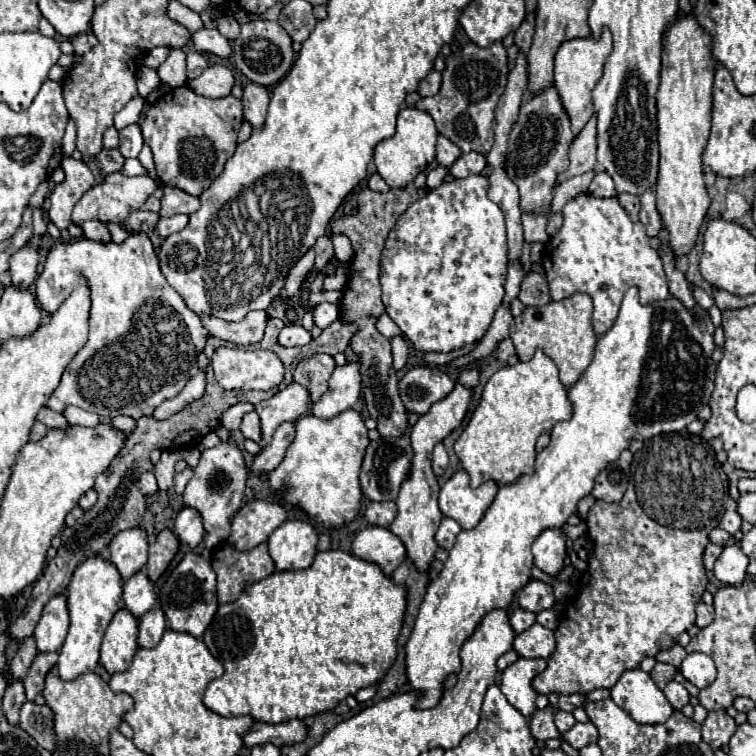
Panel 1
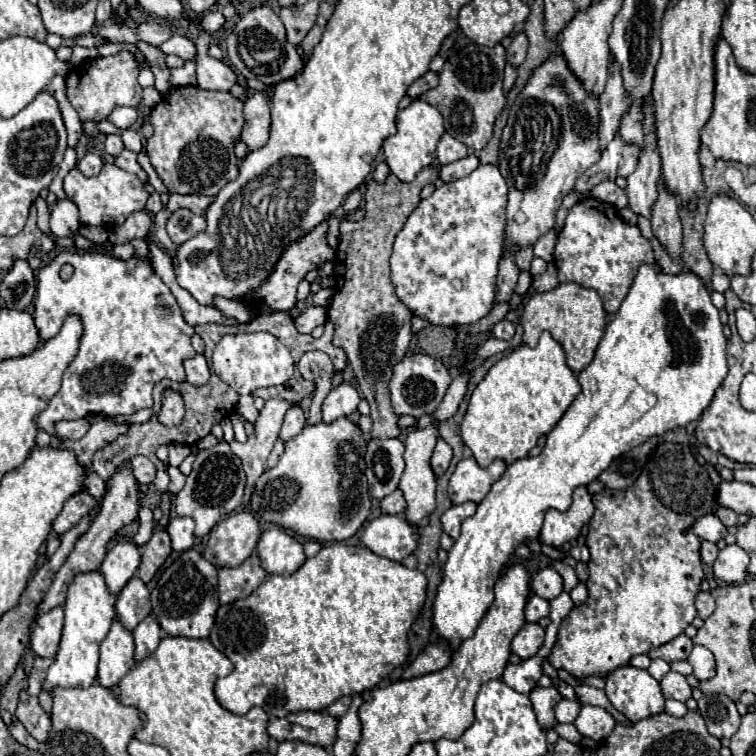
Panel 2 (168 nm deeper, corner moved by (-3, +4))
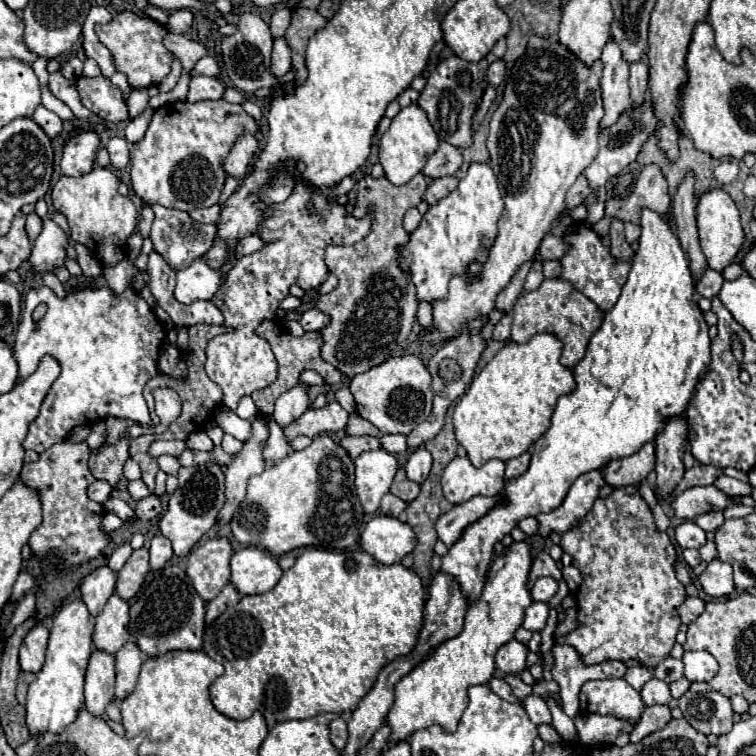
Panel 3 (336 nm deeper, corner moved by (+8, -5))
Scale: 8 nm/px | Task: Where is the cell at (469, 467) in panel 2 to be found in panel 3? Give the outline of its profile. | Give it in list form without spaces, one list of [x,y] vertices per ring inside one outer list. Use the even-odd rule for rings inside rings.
[[[455,457],[441,475],[443,495],[449,503],[459,505],[475,495],[495,497],[501,491],[505,463],[499,459],[487,461],[475,469],[467,457]]]

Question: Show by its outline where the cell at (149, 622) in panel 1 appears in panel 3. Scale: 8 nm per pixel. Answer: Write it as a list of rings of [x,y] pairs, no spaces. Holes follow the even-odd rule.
[[[127,641],[117,651],[115,661],[117,661],[117,683],[115,683],[115,701],[117,701],[129,695],[129,691],[133,691],[143,665],[143,653],[135,641]]]

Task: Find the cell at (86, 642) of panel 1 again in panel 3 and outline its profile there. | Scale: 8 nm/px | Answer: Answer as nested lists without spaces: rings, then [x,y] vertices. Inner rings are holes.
[[[81,597],[65,603],[57,611],[49,635],[45,665],[27,691],[27,727],[33,735],[45,731],[61,733],[69,723],[73,723],[77,711],[83,707],[83,679],[93,651],[93,629],[95,619]]]

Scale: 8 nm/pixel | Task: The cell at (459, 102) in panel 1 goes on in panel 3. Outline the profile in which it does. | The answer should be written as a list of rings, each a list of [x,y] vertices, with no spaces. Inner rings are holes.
[[[453,55],[441,61],[437,69],[429,75],[427,85],[421,91],[421,97],[417,101],[417,105],[427,113],[439,139],[457,149],[465,149],[473,145],[473,115],[481,105],[481,97],[487,87],[487,67],[489,67],[487,59],[469,63]],[[445,97],[451,103],[445,103]]]

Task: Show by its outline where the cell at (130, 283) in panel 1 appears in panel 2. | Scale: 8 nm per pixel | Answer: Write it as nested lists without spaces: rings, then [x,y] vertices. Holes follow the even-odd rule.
[[[60,250],[60,252],[56,254],[56,258],[54,258],[46,268],[42,268],[42,270],[38,272],[36,302],[34,302],[34,324],[36,324],[36,328],[38,328],[38,336],[40,336],[40,340],[44,342],[44,340],[48,340],[48,338],[54,338],[54,336],[60,332],[60,326],[64,324],[66,316],[70,316],[70,314],[80,316],[80,320],[82,320],[82,328],[84,328],[84,330],[82,330],[82,338],[80,338],[80,350],[78,350],[76,358],[72,360],[72,364],[66,368],[60,390],[54,394],[54,398],[52,398],[50,404],[48,404],[48,408],[38,416],[38,428],[44,430],[44,432],[48,432],[50,436],[54,436],[54,424],[60,422],[60,420],[78,420],[78,418],[96,416],[96,414],[102,414],[102,416],[134,414],[134,412],[138,412],[138,410],[142,410],[142,408],[152,408],[152,388],[154,388],[154,384],[156,384],[158,380],[162,380],[162,378],[170,378],[170,380],[176,380],[176,382],[186,380],[186,374],[184,374],[184,366],[182,366],[182,362],[184,362],[184,358],[192,358],[192,356],[196,354],[194,348],[192,348],[192,344],[190,344],[190,338],[192,338],[192,334],[194,334],[194,328],[192,328],[190,324],[184,322],[182,312],[180,312],[180,306],[178,306],[176,298],[172,296],[172,292],[168,290],[168,286],[166,286],[166,284],[156,276],[156,272],[152,270],[152,266],[150,266],[148,262],[140,260],[138,256],[134,256],[132,260],[124,262],[124,260],[116,258],[116,256],[110,256],[110,254],[100,252],[100,250],[92,250],[92,252],[86,252],[86,254],[80,254],[78,250]],[[64,264],[74,266],[74,274],[72,274],[68,280],[62,280],[62,278],[60,278],[60,268],[62,268]]]

